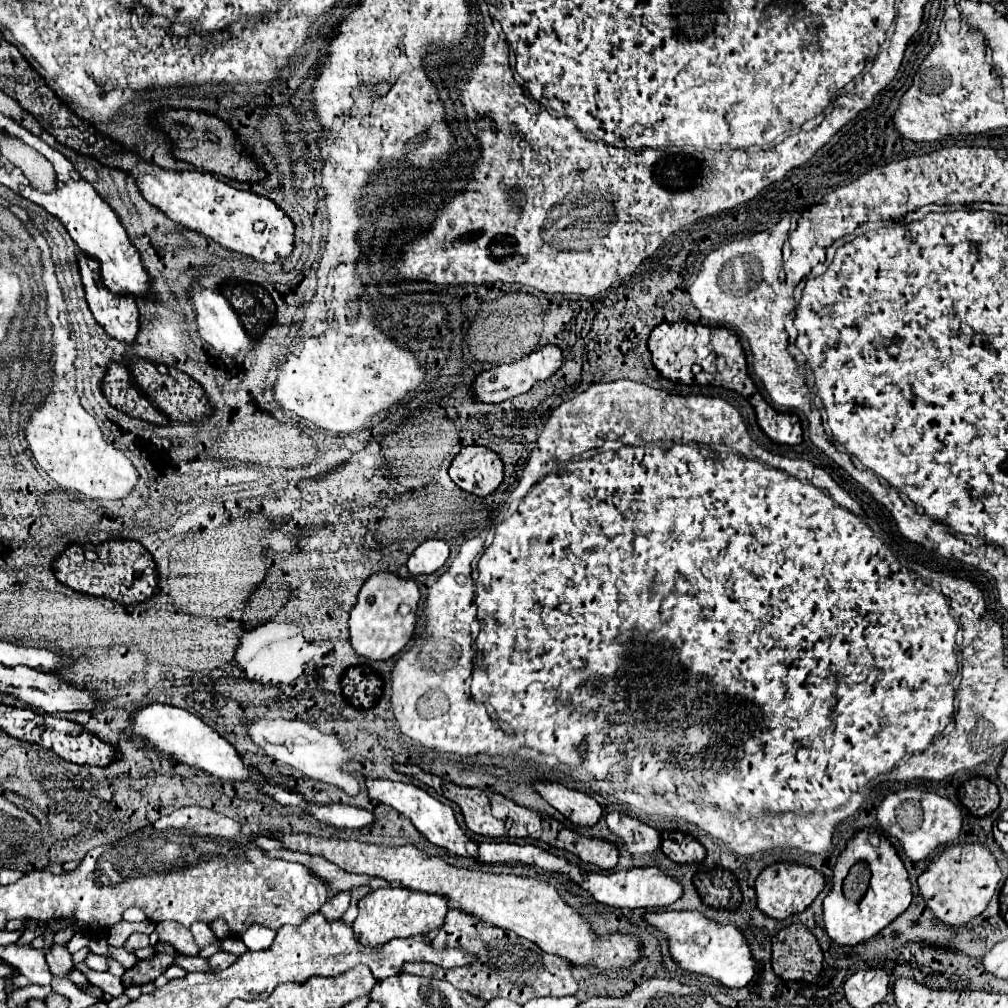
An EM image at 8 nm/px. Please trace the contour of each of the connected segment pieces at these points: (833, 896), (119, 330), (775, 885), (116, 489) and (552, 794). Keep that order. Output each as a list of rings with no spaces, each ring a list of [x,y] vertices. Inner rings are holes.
[[[861,829],[847,841],[847,847],[837,857],[837,863],[833,867],[833,887],[823,901],[825,929],[829,937],[839,945],[857,945],[861,941],[875,937],[881,929],[885,929],[895,917],[899,917],[911,905],[911,899],[913,893],[911,893],[909,873],[901,857],[897,855],[897,849],[891,845],[891,841],[885,835],[881,835],[879,845],[873,847],[869,843],[869,829]],[[855,861],[867,861],[871,865],[871,883],[859,903],[851,903],[843,895],[843,879]]]
[[[77,253],[77,265],[79,265],[79,273],[81,273],[81,283],[83,283],[83,291],[85,291],[85,299],[87,299],[87,305],[93,313],[93,317],[97,319],[97,323],[115,339],[119,341],[127,341],[131,343],[133,337],[137,335],[137,329],[139,329],[139,309],[135,305],[135,297],[129,295],[129,293],[111,293],[101,277],[99,277],[99,269],[97,269],[97,263],[99,261],[93,261],[89,255],[85,253]]]
[[[773,863],[761,871],[755,883],[757,891],[757,907],[775,919],[785,919],[793,913],[805,911],[811,901],[819,895],[819,891],[825,885],[825,875],[809,865],[799,865],[799,863]]]
[[[49,249],[41,251],[43,265],[43,285],[47,289],[47,317],[53,325],[53,347],[49,365],[53,369],[51,383],[53,387],[47,391],[45,399],[37,409],[31,409],[29,421],[25,428],[26,440],[35,461],[47,471],[47,475],[59,483],[61,489],[77,491],[77,493],[109,493],[109,499],[123,499],[129,495],[137,483],[137,471],[123,451],[117,451],[113,445],[103,441],[103,435],[95,423],[95,419],[81,407],[79,395],[75,391],[75,341],[71,339],[71,325],[67,307],[63,301],[63,293],[59,289],[55,267],[51,261]]]
[[[535,781],[533,787],[551,807],[575,825],[595,825],[603,815],[603,807],[583,791],[569,789],[555,781]]]

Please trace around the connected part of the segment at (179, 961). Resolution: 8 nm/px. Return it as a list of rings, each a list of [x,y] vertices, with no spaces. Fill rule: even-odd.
[[[179,955],[175,957],[175,965],[187,969],[187,971],[213,971],[209,961],[203,959],[203,957],[185,957],[185,955]]]

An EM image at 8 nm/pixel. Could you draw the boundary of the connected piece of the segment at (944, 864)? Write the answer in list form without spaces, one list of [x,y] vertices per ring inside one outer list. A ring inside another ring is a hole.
[[[981,843],[951,845],[935,855],[927,869],[919,875],[919,891],[927,907],[947,925],[963,925],[981,915],[991,901],[991,895],[1001,879],[1001,869],[993,853]]]

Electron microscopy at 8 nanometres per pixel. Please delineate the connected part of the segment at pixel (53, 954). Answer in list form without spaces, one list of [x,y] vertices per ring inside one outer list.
[[[51,945],[49,951],[45,953],[45,959],[47,959],[51,973],[57,977],[67,977],[67,973],[73,969],[71,953],[67,951],[65,945]]]

